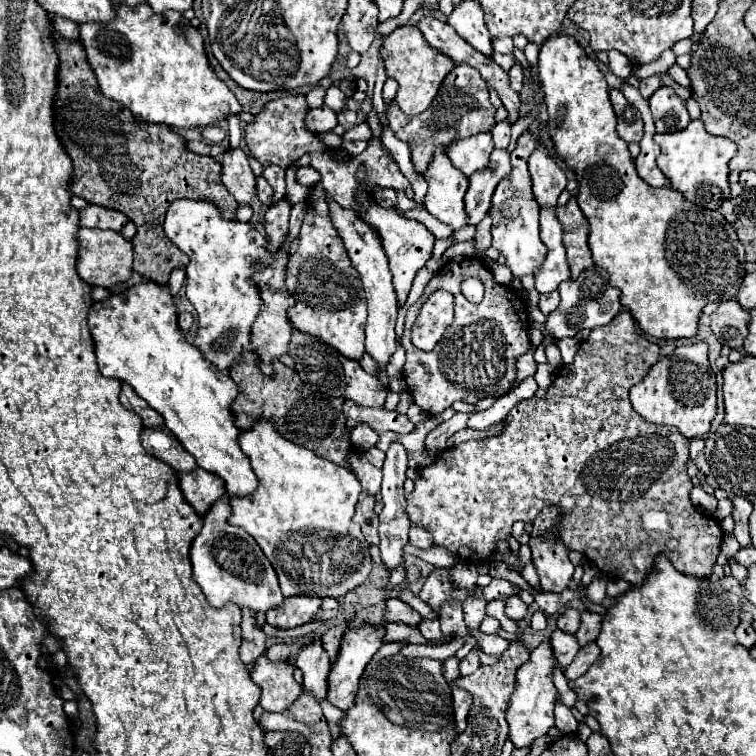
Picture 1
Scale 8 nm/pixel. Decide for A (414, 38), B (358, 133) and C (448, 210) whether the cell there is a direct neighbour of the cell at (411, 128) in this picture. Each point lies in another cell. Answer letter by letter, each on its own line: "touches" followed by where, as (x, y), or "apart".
A: touches (416, 114)
B: apart
C: touches (432, 154)

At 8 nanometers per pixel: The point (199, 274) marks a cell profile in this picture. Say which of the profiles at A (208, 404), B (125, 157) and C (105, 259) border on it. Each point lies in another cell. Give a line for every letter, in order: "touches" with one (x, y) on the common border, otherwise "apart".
A: touches (207, 359)
B: touches (194, 199)
C: apart

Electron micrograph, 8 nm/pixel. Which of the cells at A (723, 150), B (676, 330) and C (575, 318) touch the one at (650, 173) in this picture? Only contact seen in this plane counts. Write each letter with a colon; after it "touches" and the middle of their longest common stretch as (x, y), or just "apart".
A: touches (656, 160)
B: touches (644, 180)
C: apart

